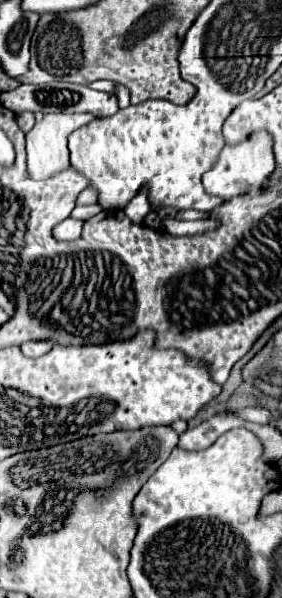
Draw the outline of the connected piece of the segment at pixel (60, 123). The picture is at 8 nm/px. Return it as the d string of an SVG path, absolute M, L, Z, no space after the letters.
M46 114L36 126L26 134L27 169L36 181L46 180L70 166L68 162L68 136L76 128L90 122L90 114Z

